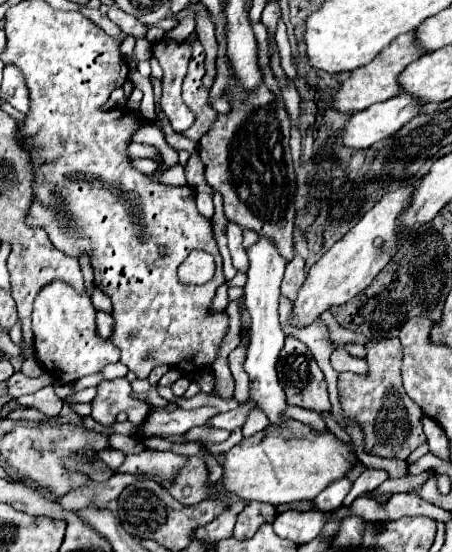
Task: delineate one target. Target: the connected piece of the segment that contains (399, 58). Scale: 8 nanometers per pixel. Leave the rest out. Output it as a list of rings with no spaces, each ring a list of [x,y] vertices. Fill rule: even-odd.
[[[416,32],[402,34],[400,38],[396,38],[396,42],[392,42],[392,46],[388,46],[388,50],[382,50],[378,58],[374,58],[368,66],[360,66],[360,70],[354,70],[350,78],[346,78],[340,84],[338,92],[334,94],[334,108],[340,112],[356,112],[400,94],[402,86],[398,84],[398,76],[404,72],[404,68],[410,62],[414,62],[422,54],[424,54],[424,48],[416,42]]]

